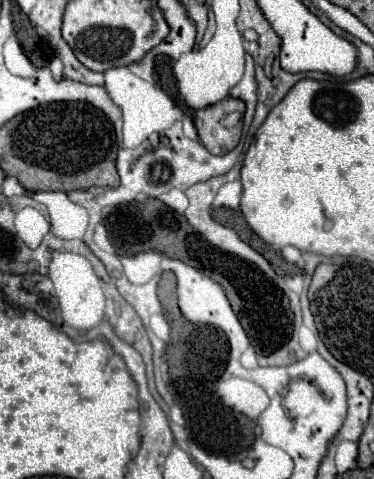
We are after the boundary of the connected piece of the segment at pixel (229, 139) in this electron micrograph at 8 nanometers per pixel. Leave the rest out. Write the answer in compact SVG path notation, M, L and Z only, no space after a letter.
M229 96L219 104L197 110L195 114L195 128L199 132L199 140L211 154L227 154L239 144L241 124L237 124L237 134L235 128L223 126L223 118L231 112L245 112L245 102Z

